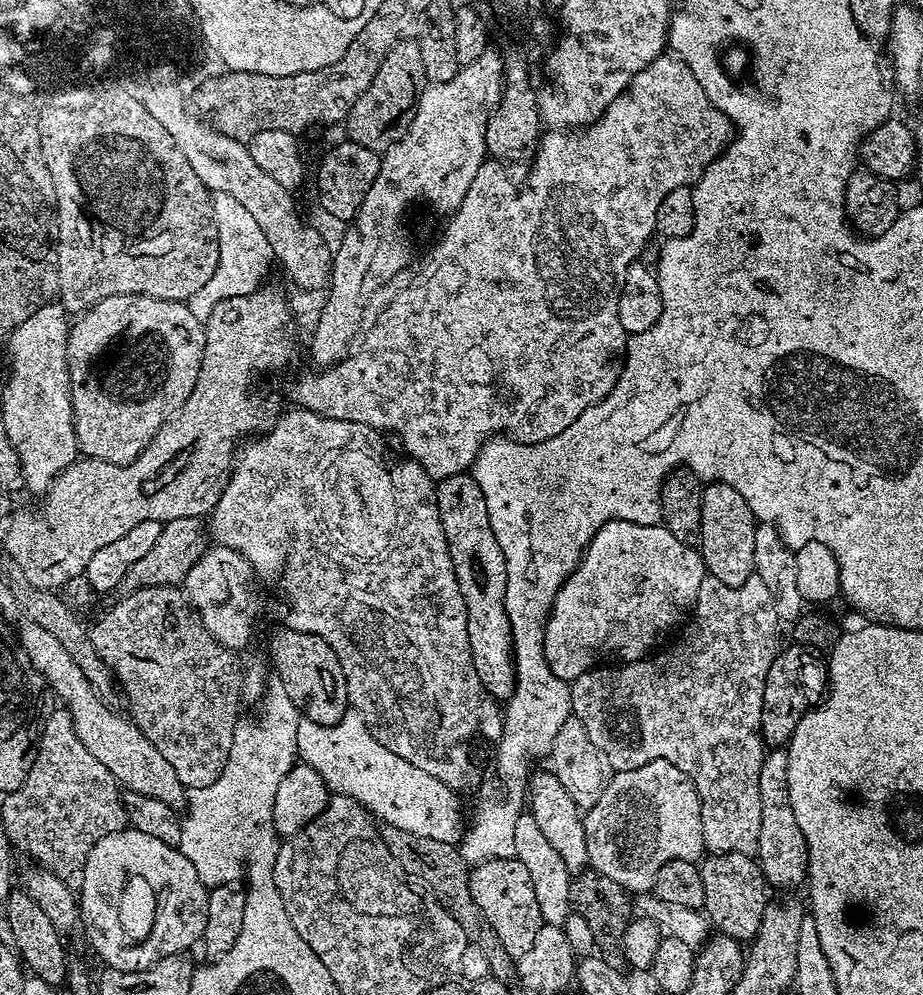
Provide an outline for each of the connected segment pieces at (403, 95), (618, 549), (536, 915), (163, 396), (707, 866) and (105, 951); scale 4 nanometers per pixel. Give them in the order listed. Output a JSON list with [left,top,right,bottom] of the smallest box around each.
[[347,39,424,153],[544,520,706,681],[468,858,544,958],[68,294,204,464],[699,852,770,942],[78,826,209,972]]

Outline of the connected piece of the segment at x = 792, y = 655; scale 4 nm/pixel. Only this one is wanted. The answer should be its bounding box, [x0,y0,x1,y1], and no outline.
[760,643,828,746]

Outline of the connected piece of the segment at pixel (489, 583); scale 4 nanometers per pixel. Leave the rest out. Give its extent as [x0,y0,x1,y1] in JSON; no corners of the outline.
[435,474,516,702]

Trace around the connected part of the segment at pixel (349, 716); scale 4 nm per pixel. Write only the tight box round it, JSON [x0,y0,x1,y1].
[296,710,460,844]

